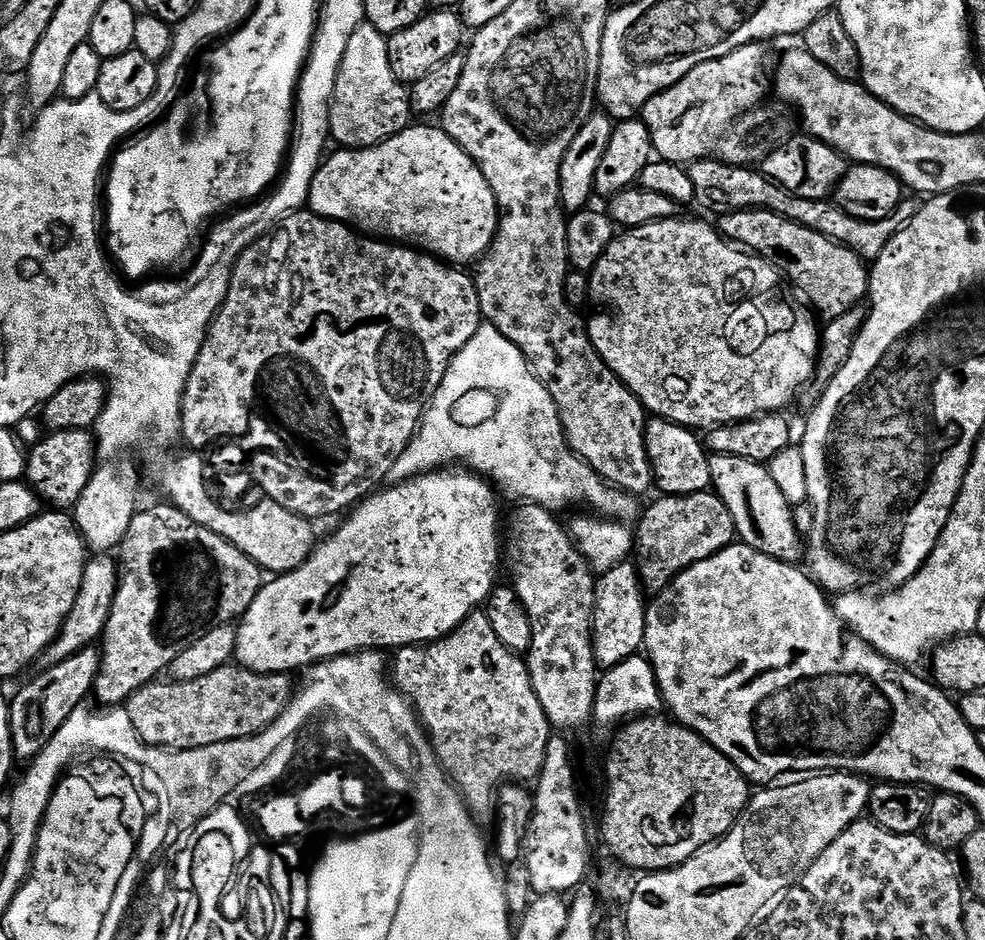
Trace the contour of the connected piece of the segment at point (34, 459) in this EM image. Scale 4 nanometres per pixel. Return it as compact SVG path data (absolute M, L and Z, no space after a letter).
M71 428L68 432L54 432L45 435L45 440L40 440L27 453L26 463L23 468L23 475L26 477L26 484L41 501L48 500L53 509L72 510L75 509L82 490L90 482L94 471L92 464L92 452L94 456L94 440L87 431Z

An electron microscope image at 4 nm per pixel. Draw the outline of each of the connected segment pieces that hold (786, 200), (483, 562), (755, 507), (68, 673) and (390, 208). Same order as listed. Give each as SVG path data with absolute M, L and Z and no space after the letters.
M712 159L693 160L686 168L694 186L697 205L701 204L712 212L726 212L726 214L744 212L748 208L765 208L778 216L785 216L787 220L794 220L818 234L829 236L831 240L836 240L837 243L856 252L865 262L875 261L876 257L882 254L885 246L894 237L899 236L900 231L915 218L918 211L917 201L905 198L900 201L900 205L896 207L892 216L881 220L854 218L827 199L807 200L787 192L785 188L780 188L773 180L751 167L725 164L721 159Z
M468 470L425 472L423 476L414 476L411 480L396 482L391 486L393 488L362 501L356 509L353 507L347 513L348 521L329 540L321 539L304 564L292 572L277 575L270 579L272 581L269 584L267 581L261 587L260 593L248 604L243 616L239 617L237 624L240 625L235 625L234 628L234 660L239 667L249 668L251 672L287 674L286 672L292 672L295 668L304 670L319 661L332 660L349 653L427 646L449 636L467 616L472 615L487 601L492 589L498 584L496 571L502 568L502 516L500 520L500 508L496 505L497 489L487 479Z
M708 456L711 487L722 498L726 510L734 518L737 537L754 550L775 560L799 561L802 556L802 536L797 531L793 507L788 504L769 469L746 456Z
M85 646L62 662L45 667L41 676L36 676L16 697L11 697L8 710L8 726L12 735L12 751L17 761L31 762L50 742L52 735L71 716L71 712L81 707L84 695L93 691L96 675L100 672L100 653L95 647Z
M409 126L372 147L336 151L321 163L308 192L307 207L317 216L341 220L343 224L355 226L361 233L376 238L414 242L417 249L456 266L468 266L464 264L479 261L492 247L498 223L496 196L476 161L471 160L443 128Z

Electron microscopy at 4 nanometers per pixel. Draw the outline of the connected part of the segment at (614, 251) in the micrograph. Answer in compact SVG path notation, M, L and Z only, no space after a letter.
M673 218L670 220L658 220L655 224L647 224L641 228L634 228L625 231L624 236L617 235L613 239L610 247L604 251L600 261L590 273L592 281L588 284L588 296L592 299L592 304L596 309L592 312L592 317L587 317L586 327L588 336L592 339L594 350L606 362L606 366L614 373L618 379L627 386L633 394L639 398L641 404L653 417L668 420L670 423L680 424L684 428L691 430L711 430L722 424L739 424L741 420L754 420L757 416L765 414L780 414L785 410L784 407L791 402L796 396L796 391L803 386L807 380L811 381L815 377L817 370L817 353L820 350L821 329L818 326L806 326L806 328L794 328L792 336L788 338L778 338L776 342L766 342L760 346L758 350L752 350L750 346L742 346L738 344L738 332L744 334L744 330L748 328L748 322L752 324L752 282L756 282L756 272L760 278L760 272L766 272L762 276L762 282L756 284L756 296L754 296L754 304L766 308L766 304L770 306L772 298L768 294L772 294L774 290L782 287L782 282L774 282L774 280L766 280L772 274L768 274L770 270L775 270L777 265L773 261L764 259L763 256L753 254L751 251L743 252L740 248L735 248L732 244L727 244L714 229L708 224L703 224L700 220L680 220L681 218Z

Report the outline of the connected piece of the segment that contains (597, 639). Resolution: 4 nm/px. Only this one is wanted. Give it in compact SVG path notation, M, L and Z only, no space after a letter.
M635 563L616 564L599 577L596 603L592 606L592 654L596 659L597 669L607 670L618 666L643 649L647 613L646 593Z

